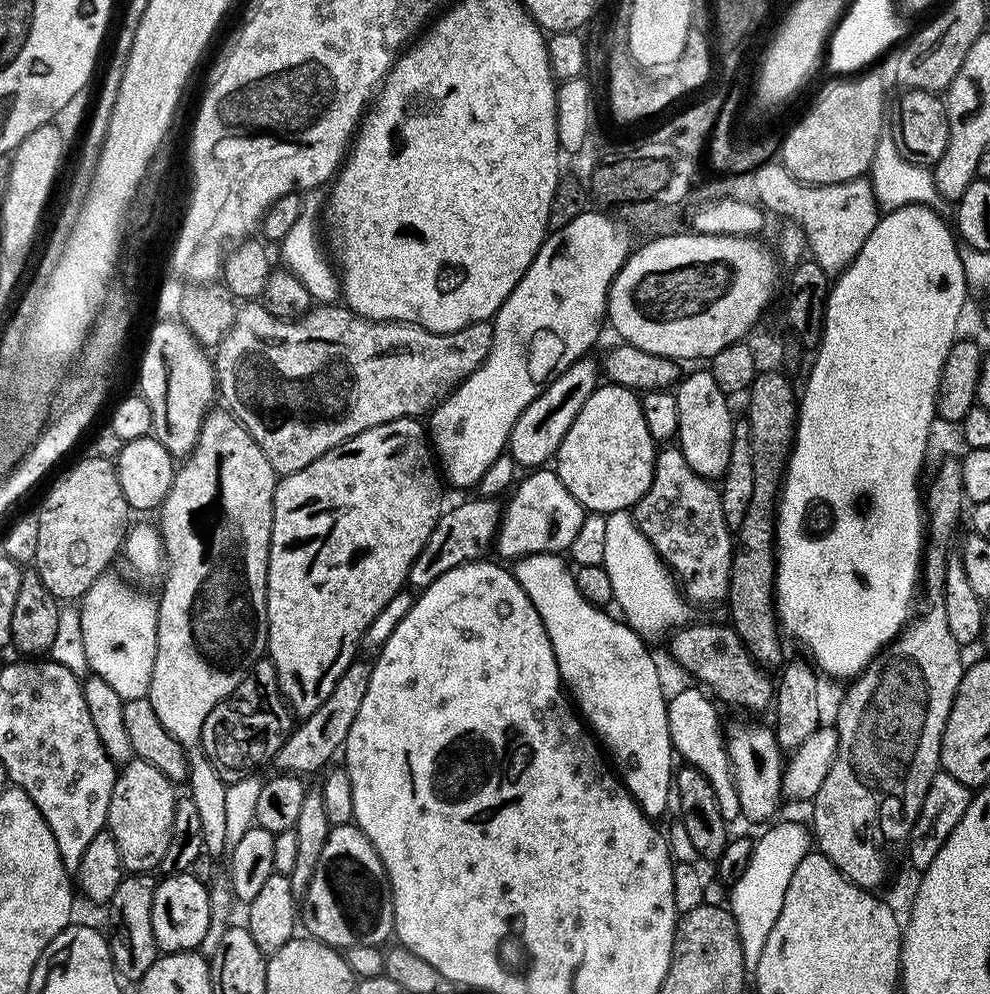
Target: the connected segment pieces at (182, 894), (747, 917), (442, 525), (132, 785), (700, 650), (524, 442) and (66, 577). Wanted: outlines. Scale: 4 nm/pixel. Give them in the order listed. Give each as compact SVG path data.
M191 871L165 875L164 880L161 879L154 890L154 906L150 906L150 926L154 926L154 942L161 953L197 951L206 937L206 930L210 930L210 888L207 883L204 885L198 877L192 875Z
M781 819L779 823L768 826L773 828L765 827L765 832L760 837L755 837L750 866L746 866L742 878L738 878L738 882L730 888L730 911L738 926L738 938L742 942L743 966L750 974L756 972L762 947L766 944L766 938L770 938L770 930L782 913L790 878L802 858L809 854L814 842L805 825L785 819Z
M496 498L475 499L464 500L457 508L449 507L440 513L434 530L430 530L426 546L422 546L422 554L418 554L418 558L414 558L414 566L410 566L408 584L413 589L429 588L439 576L446 574L446 570L473 563L485 555L487 548L493 547L500 527L501 501Z
M131 759L117 771L113 793L110 794L106 831L117 843L121 854L121 866L128 874L152 874L159 869L162 858L166 858L166 845L170 843L170 826L174 824L174 806L178 799L177 785L162 770L150 766L145 760Z
M689 622L683 628L675 629L670 639L673 658L696 679L693 681L711 690L721 705L729 704L730 707L741 708L744 712L764 712L773 707L773 677L768 677L771 675L753 660L742 638L738 638L736 631L727 623Z
M581 358L574 361L563 374L548 384L541 396L534 398L534 402L530 402L530 406L526 406L526 410L522 410L518 422L514 422L512 433L508 435L507 455L511 456L524 470L536 470L547 465L544 463L547 460L549 463L555 457L566 430L570 430L570 426L574 422L574 418L578 418L586 398L590 398L590 394L594 394L594 390L601 380L602 368L597 361L596 364L592 358Z
M89 454L85 460L68 468L52 484L52 489L44 496L44 505L38 509L38 550L34 569L46 589L59 602L76 602L94 586L99 576L105 575L115 556L121 555L124 537L130 527L130 509L122 486L118 486L118 474L115 463L95 454Z

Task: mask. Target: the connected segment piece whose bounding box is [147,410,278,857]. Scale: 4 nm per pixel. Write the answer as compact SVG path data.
M227 410L209 411L204 417L200 433L196 439L194 450L177 467L176 477L170 486L170 494L166 494L164 503L158 509L158 527L160 538L164 541L164 563L166 571L163 573L164 589L158 595L156 617L158 618L158 634L156 635L156 653L154 654L154 674L150 678L147 698L150 706L154 706L154 714L158 714L158 722L167 730L188 754L188 779L186 781L187 795L192 797L194 806L198 809L198 822L202 825L202 842L204 852L207 855L225 855L228 843L226 842L226 790L228 784L220 776L220 771L205 758L200 751L200 735L202 726L206 722L206 714L218 706L241 682L248 677L248 673L262 657L268 647L268 555L270 554L270 534L272 533L272 503L274 502L274 490L276 489L276 471L270 466L266 454L254 442L254 438L245 428L236 421L235 416Z

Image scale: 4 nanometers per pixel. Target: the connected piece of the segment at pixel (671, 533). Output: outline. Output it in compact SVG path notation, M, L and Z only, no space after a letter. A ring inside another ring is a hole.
M664 446L657 451L650 490L646 490L646 494L636 503L634 515L638 530L646 534L650 546L654 546L656 553L674 573L685 597L693 605L716 604L719 600L721 603L727 597L734 532L722 514L719 487L690 468L690 462L686 462L680 447Z

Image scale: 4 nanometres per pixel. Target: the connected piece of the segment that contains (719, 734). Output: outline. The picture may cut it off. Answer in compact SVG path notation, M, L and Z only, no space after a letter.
M703 687L684 688L667 697L668 702L668 733L675 755L681 761L706 774L710 787L718 798L718 806L722 810L722 818L729 822L739 821L740 803L736 789L736 773L728 757L725 729L720 729L720 712L717 701Z

